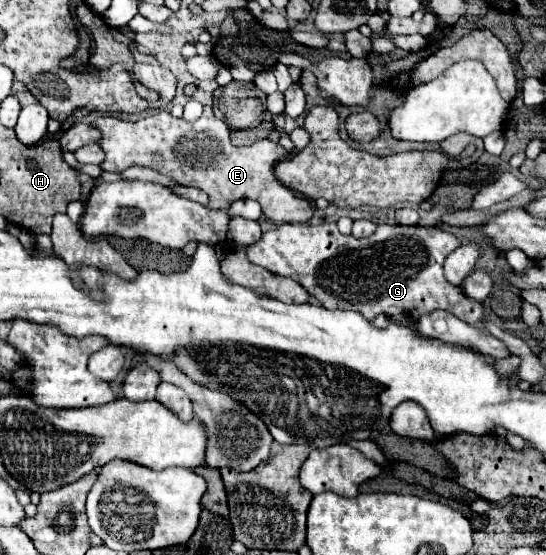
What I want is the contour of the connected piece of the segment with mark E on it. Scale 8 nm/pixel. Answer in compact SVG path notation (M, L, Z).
M211 107L203 109L203 115L195 123L171 117L171 113L159 111L139 121L123 121L119 117L101 117L95 121L101 129L103 139L99 141L105 151L103 171L123 171L129 165L153 167L151 155L161 153L165 165L161 173L171 175L181 185L197 187L209 195L211 209L227 209L237 199L259 201L263 215L273 223L305 223L313 215L309 199L295 195L291 189L281 185L273 173L275 165L289 155L279 143L271 139L255 141L249 147L233 147L229 141L229 127L213 115Z

